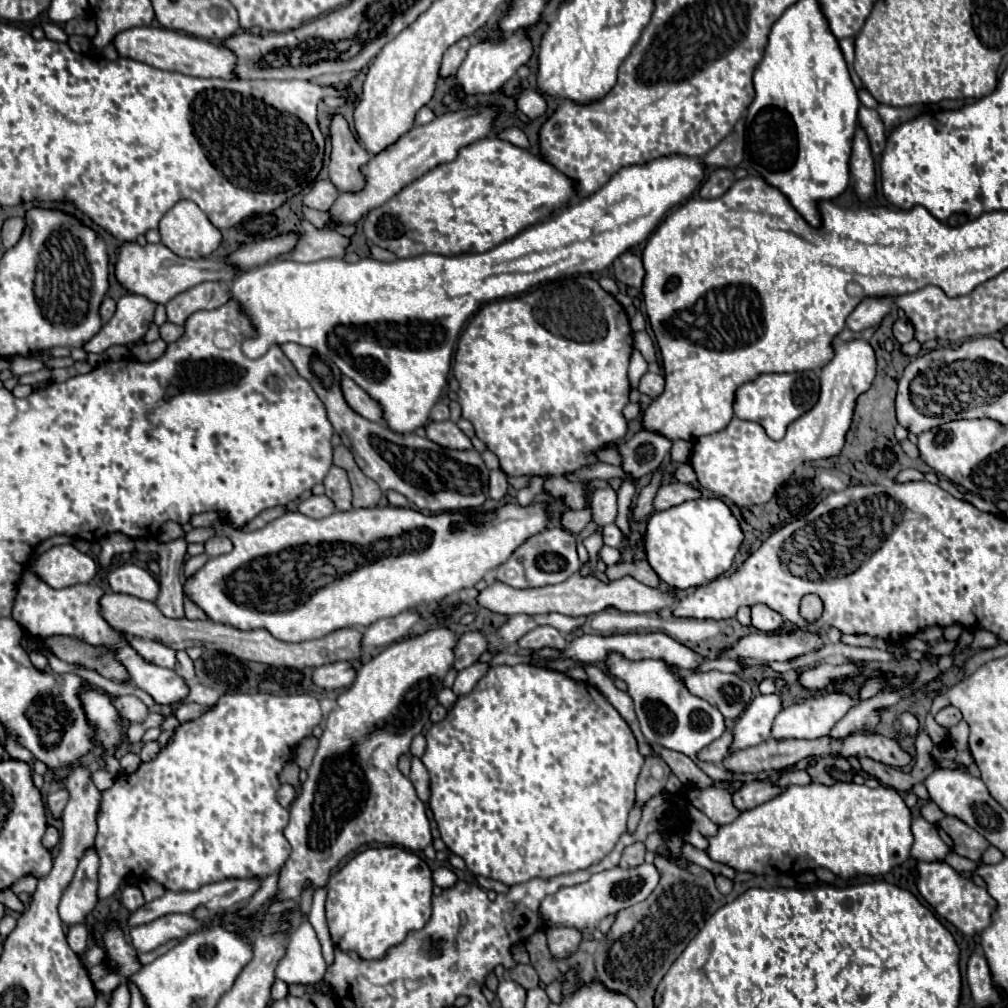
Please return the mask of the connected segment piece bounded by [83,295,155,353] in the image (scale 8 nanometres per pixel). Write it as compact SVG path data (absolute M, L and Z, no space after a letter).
M125 295L117 301L117 311L109 323L83 347L87 353L103 353L113 345L131 345L143 339L153 321L155 303L141 295Z

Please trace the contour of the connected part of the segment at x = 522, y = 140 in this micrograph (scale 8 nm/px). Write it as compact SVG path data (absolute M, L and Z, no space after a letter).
M516 127L507 128L502 132L497 133L496 136L524 149L528 149L530 147L529 140L526 135Z

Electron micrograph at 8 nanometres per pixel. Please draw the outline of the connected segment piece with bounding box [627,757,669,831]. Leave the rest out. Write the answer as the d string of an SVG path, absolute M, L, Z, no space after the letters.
M647 757L641 775L637 779L637 795L635 795L635 805L629 813L629 825L627 831L635 831L633 825L639 823L641 819L641 807L655 795L659 795L659 791L665 789L669 777L669 767L663 759L655 759L655 757Z

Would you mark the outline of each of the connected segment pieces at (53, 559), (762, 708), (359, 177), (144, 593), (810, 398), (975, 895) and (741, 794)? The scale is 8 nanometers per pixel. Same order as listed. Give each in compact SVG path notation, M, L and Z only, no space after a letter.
M55 545L33 565L33 571L53 589L91 583L97 575L97 563L73 545Z
M757 695L747 711L739 717L739 721L731 727L733 743L729 747L729 755L747 747L755 747L771 737L771 727L781 711L781 697L775 695Z
M341 115L333 117L331 123L331 163L329 163L329 181L337 187L339 193L357 193L365 187L365 177L361 167L369 163L371 155L363 151L357 139L351 135L347 121Z
M133 563L109 569L107 583L113 593L133 595L133 597L139 597L145 601L155 601L157 593L159 593L157 579L147 569L137 567Z
M815 371L769 373L741 385L735 395L735 415L743 421L759 423L771 439L783 439L785 429L797 417L807 413L819 399L819 377Z
M943 861L935 863L919 863L917 865L919 877L915 879L919 893L925 897L925 901L949 923L953 923L959 931L965 935L977 935L991 923L991 911L995 909L995 901L989 897L985 887L977 887L971 879L961 877L953 867L949 867Z
M755 781L755 783L745 783L737 793L735 793L735 807L741 811L753 809L757 805L763 805L767 801L771 801L773 797L781 795L785 791L785 787L775 785L771 781Z

